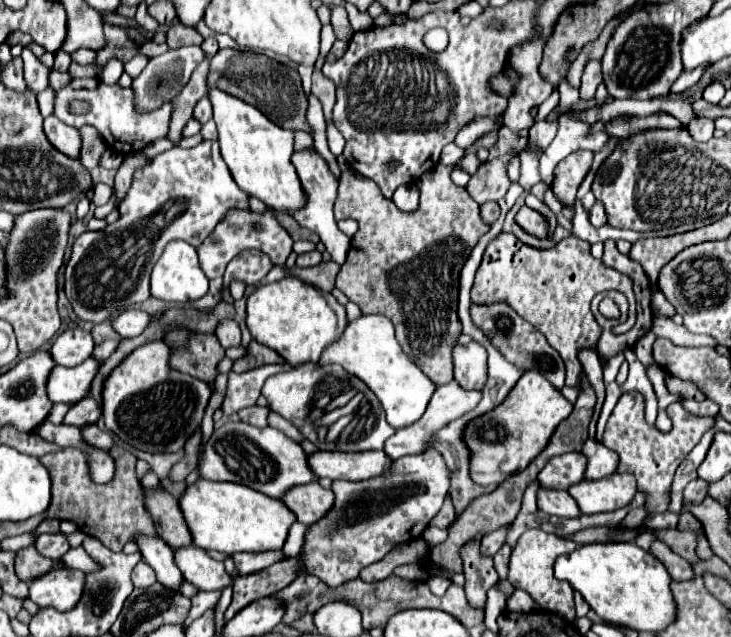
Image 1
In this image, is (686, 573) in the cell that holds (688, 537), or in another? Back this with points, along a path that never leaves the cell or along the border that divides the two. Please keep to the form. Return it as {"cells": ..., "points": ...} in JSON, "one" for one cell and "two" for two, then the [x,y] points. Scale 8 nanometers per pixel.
{"cells":"two","points":[[658,539],[664,542],[676,554],[683,556],[686,560],[688,560],[688,562],[691,562],[692,564]]}

